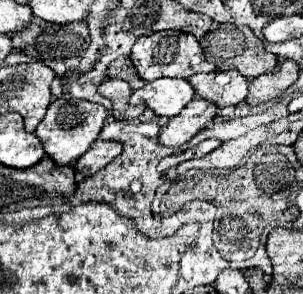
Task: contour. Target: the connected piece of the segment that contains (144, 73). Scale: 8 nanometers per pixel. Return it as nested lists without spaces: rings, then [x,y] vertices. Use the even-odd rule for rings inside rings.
[[[158,31],[154,35],[146,35],[146,37],[138,37],[130,59],[140,75],[140,79],[144,81],[154,81],[160,77],[180,77],[180,79],[188,79],[194,73],[210,73],[216,71],[218,67],[208,63],[204,57],[204,51],[198,43],[198,39],[194,35],[188,33],[180,33],[180,31]]]

